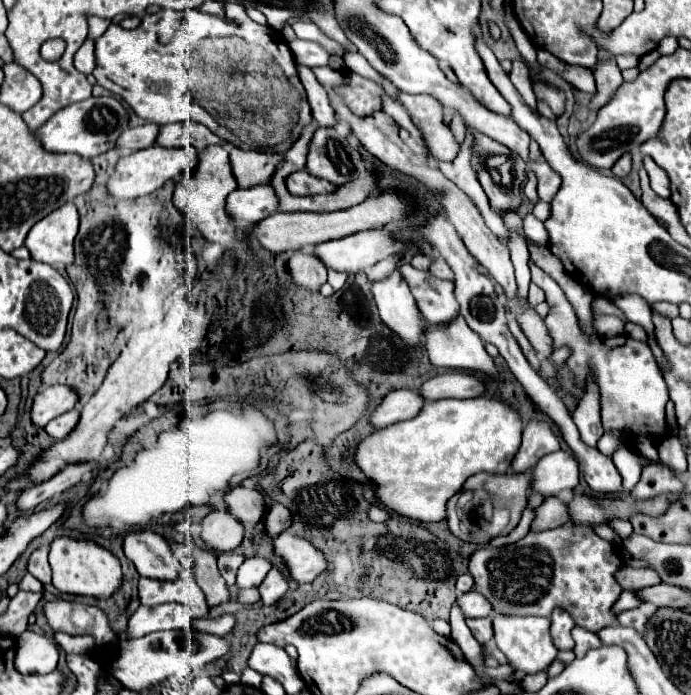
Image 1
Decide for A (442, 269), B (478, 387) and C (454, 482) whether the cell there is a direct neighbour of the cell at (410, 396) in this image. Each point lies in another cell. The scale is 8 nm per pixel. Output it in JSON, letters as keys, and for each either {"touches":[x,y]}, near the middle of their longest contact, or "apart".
{"A":"apart","B":{"touches":[422,395]},"C":{"touches":[402,420]}}

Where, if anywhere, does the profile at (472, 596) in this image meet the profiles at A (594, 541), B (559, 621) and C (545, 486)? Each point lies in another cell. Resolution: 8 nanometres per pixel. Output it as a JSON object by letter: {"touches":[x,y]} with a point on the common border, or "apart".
{"A":{"touches":[486,598]},"B":"apart","C":"apart"}

